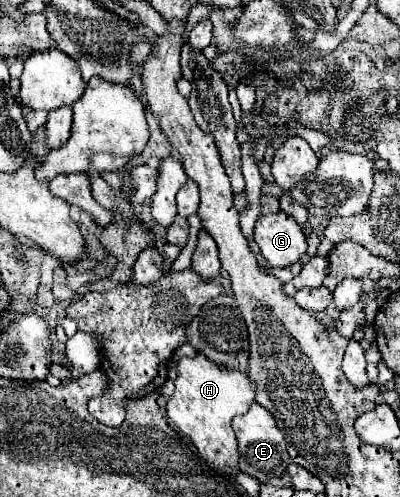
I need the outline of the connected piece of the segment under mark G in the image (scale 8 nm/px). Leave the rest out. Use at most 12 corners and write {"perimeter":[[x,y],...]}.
{"perimeter":[[285,212],[261,214],[255,242],[275,268],[307,252],[301,226]]}

